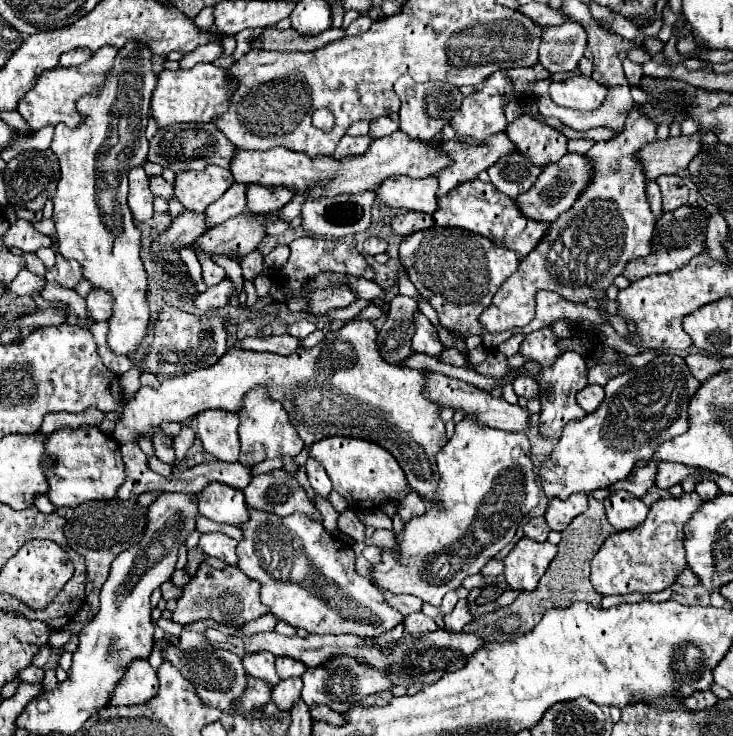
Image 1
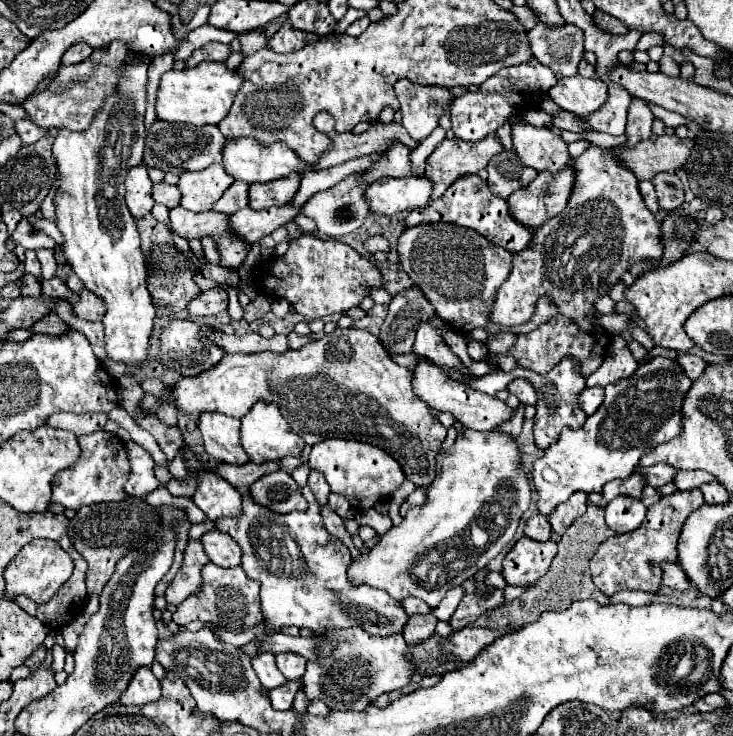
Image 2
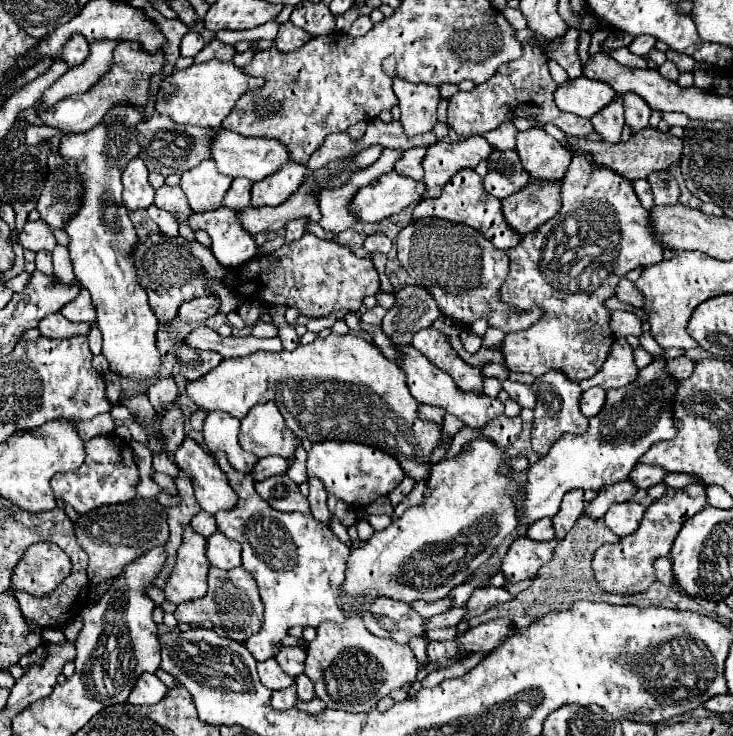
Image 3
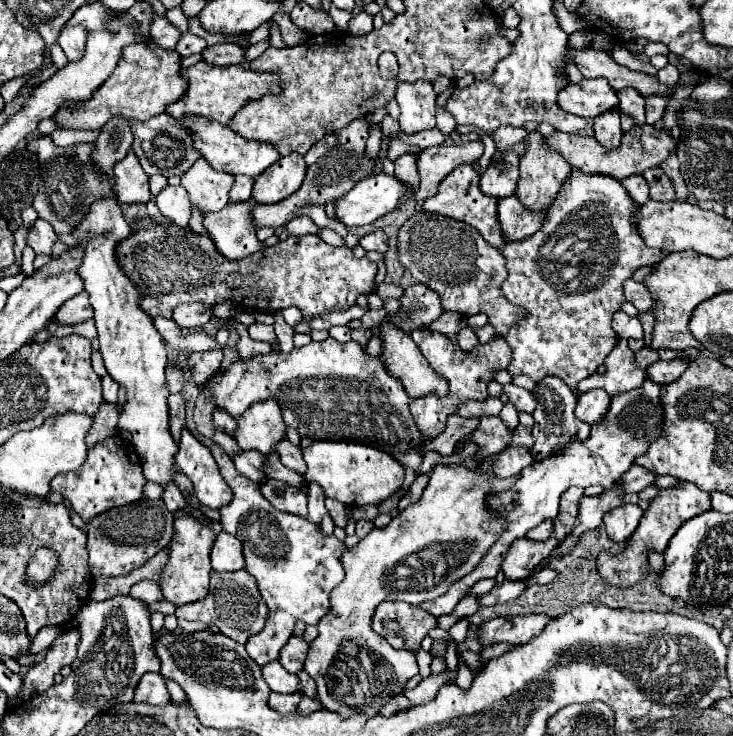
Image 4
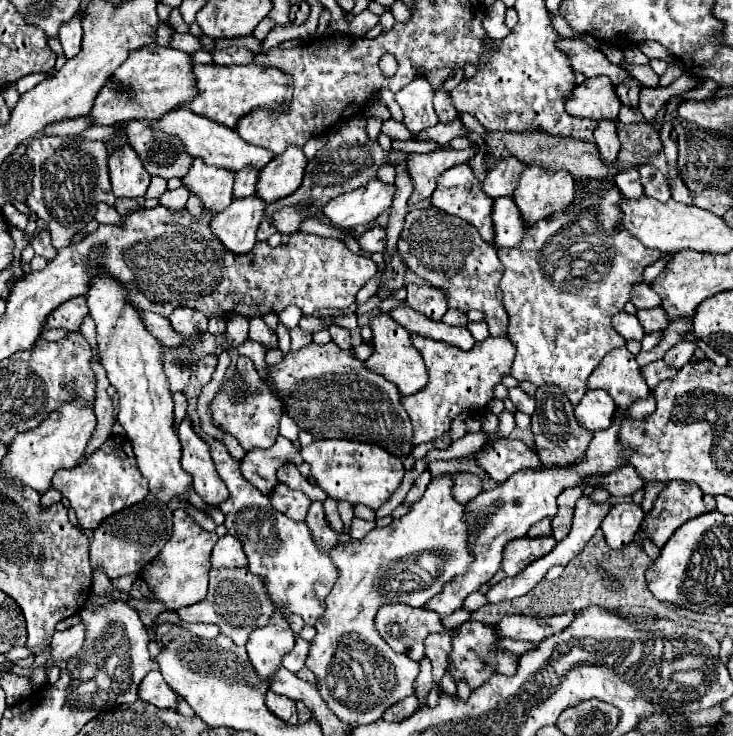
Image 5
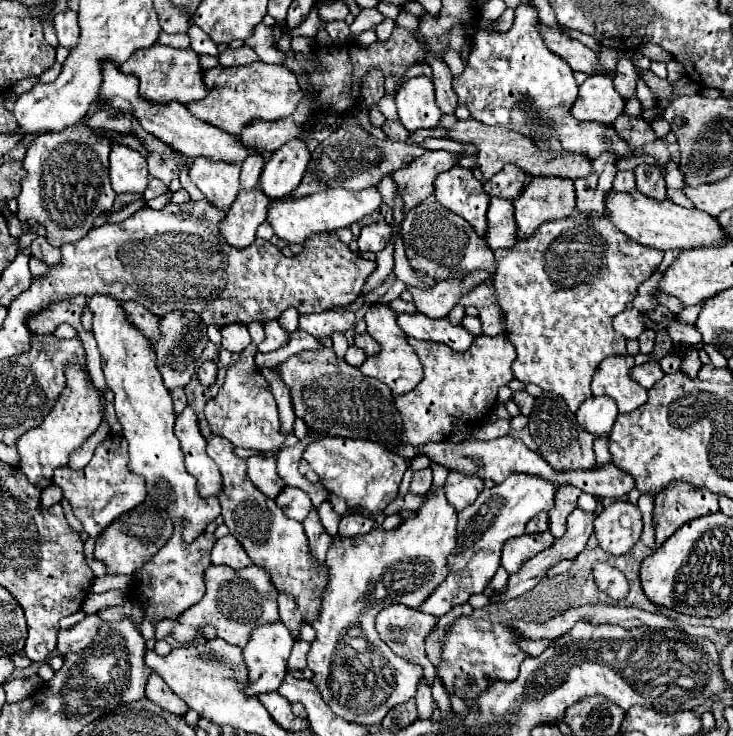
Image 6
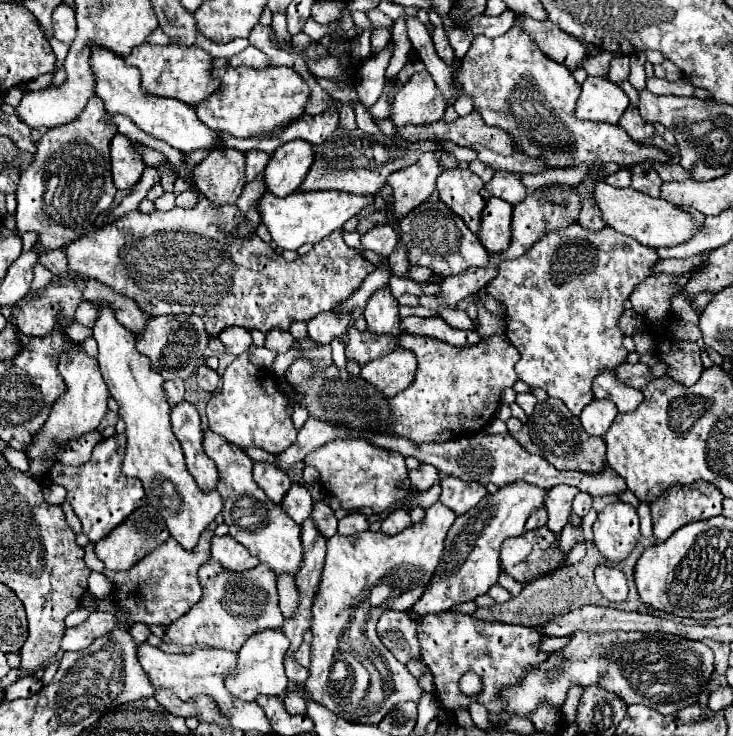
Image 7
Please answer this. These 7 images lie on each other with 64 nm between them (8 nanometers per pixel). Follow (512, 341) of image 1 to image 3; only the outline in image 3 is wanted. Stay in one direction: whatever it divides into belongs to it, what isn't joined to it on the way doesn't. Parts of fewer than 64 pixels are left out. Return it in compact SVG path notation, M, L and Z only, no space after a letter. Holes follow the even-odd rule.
M488 328L488 330L486 330L486 334L484 334L484 338L482 338L482 346L484 346L484 348L488 348L488 350L496 350L498 346L502 346L504 336L506 336L506 334L504 334L502 330Z

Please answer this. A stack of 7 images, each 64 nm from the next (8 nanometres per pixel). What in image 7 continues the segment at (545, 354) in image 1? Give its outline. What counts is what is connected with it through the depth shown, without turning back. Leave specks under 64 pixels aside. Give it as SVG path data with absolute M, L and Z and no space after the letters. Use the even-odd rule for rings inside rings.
M616 54L616 58L610 62L610 82L614 84L620 84L620 82L626 82L628 76L630 76L630 56L628 54ZM572 224L572 228L564 228L564 232L548 232L548 236L532 244L524 256L502 260L498 276L486 286L486 292L506 308L506 336L520 352L516 364L518 378L528 386L544 388L552 398L560 398L568 410L578 416L594 398L590 390L594 376L602 368L618 366L626 360L628 350L622 344L624 334L618 328L618 316L624 312L624 302L636 284L652 274L656 262L660 262L660 256L654 248L644 248L644 244L636 244L636 240L614 228L588 232L580 224Z

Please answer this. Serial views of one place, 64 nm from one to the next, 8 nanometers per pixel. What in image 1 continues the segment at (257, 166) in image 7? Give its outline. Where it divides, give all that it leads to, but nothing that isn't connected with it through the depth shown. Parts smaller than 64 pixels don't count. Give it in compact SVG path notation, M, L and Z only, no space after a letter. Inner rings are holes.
M232 184L228 192L210 204L204 210L206 216L206 226L214 228L216 224L222 224L224 220L230 220L232 216L238 216L238 212L246 210L246 186L244 184Z

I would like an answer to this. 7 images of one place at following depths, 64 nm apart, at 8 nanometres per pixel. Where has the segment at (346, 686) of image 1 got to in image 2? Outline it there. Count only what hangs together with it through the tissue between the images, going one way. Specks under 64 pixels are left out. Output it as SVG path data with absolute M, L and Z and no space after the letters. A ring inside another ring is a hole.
M348 628L348 630L340 630L340 632L334 630L334 632L328 632L324 636L328 640L320 646L318 660L308 662L306 674L302 676L304 694L308 700L322 700L332 710L364 710L380 694L400 690L410 682L414 666L408 660L404 660L406 642L400 640L400 636L378 638L378 636L370 636L370 634L362 632L360 628Z

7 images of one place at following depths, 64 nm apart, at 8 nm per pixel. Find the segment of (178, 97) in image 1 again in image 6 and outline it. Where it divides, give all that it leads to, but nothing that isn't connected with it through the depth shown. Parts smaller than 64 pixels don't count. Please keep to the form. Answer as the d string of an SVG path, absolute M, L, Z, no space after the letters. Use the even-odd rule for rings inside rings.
M256 62L248 66L234 66L234 68L210 68L202 72L204 84L208 88L208 96L198 102L188 104L188 110L204 120L210 122L234 136L240 136L240 130L252 120L280 120L294 114L296 104L300 102L300 86L298 78L286 66Z

